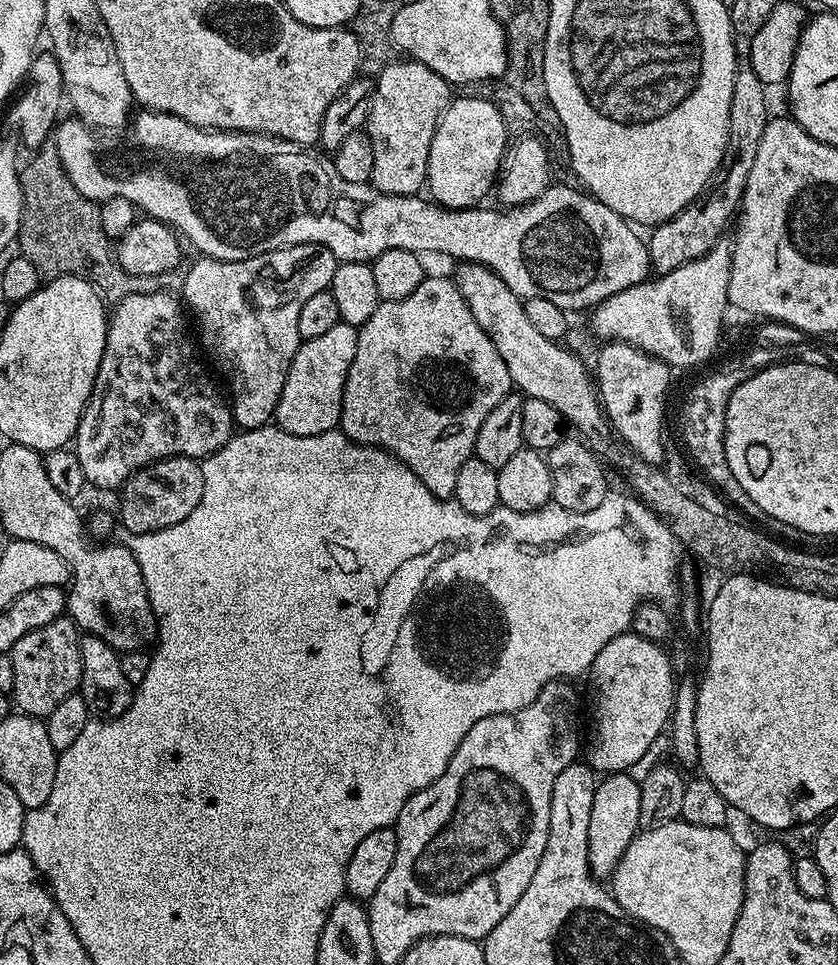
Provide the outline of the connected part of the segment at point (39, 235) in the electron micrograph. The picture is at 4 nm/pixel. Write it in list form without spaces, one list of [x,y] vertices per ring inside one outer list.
[[[55,139],[45,140],[34,154],[36,157],[28,164],[32,173],[26,183],[20,219],[18,248],[22,255],[33,260],[45,277],[80,276],[91,282],[105,297],[112,296],[113,301],[145,291],[150,284],[149,277],[135,276],[122,270],[106,230],[102,230],[100,204],[78,194],[74,182],[70,182],[62,166],[62,158],[58,158]]]

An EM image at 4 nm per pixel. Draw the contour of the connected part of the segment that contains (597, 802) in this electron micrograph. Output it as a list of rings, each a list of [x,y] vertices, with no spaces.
[[[627,771],[613,772],[605,775],[597,783],[594,790],[594,807],[590,810],[589,828],[589,868],[597,878],[608,878],[622,854],[626,854],[626,846],[636,837],[639,822],[640,782],[629,776]]]

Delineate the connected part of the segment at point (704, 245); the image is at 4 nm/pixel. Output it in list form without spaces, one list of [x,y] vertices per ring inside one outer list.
[[[751,66],[737,67],[734,94],[730,98],[728,141],[718,170],[693,204],[686,206],[666,222],[655,225],[651,229],[652,237],[647,237],[648,258],[657,273],[669,272],[706,255],[725,235],[724,227],[733,223],[746,190],[746,178],[750,178],[754,157],[758,154],[758,145],[762,142],[762,133],[770,119],[764,92],[766,86],[760,81],[758,74],[754,74]]]

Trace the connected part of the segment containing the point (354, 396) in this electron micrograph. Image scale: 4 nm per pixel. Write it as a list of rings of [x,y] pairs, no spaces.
[[[425,275],[424,280],[409,297],[402,301],[381,300],[380,305],[366,318],[364,324],[358,328],[358,342],[354,350],[354,362],[350,362],[350,370],[346,374],[346,386],[342,390],[342,414],[340,415],[339,431],[344,432],[356,444],[371,444],[377,448],[382,448],[392,456],[397,456],[401,462],[408,467],[430,490],[430,494],[441,498],[451,497],[454,493],[454,481],[458,478],[458,470],[462,462],[473,459],[476,451],[476,439],[478,430],[482,430],[482,422],[486,422],[486,417],[502,398],[506,398],[513,391],[514,385],[510,378],[510,370],[506,370],[506,362],[502,362],[502,354],[490,342],[486,330],[478,326],[470,306],[464,300],[464,295],[460,292],[455,281],[444,276]]]

